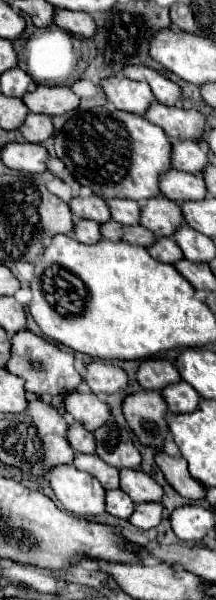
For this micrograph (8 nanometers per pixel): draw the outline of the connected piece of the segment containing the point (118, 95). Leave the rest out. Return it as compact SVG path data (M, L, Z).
M112 76L100 80L100 88L104 90L108 102L124 112L144 114L150 102L154 100L154 94L146 82L134 82L128 78Z

